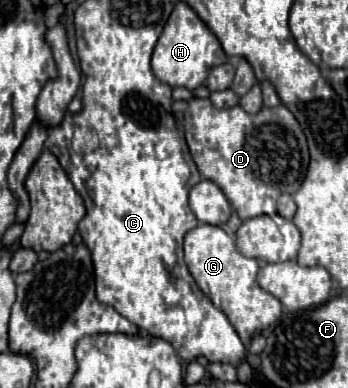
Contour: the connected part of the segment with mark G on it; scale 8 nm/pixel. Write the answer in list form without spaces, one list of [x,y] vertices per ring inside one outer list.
[[[198,224],[184,238],[184,262],[196,280],[198,288],[212,300],[212,304],[226,314],[240,340],[248,346],[254,334],[277,322],[282,314],[278,298],[256,284],[258,260],[246,258],[236,250],[236,242],[220,226]]]

